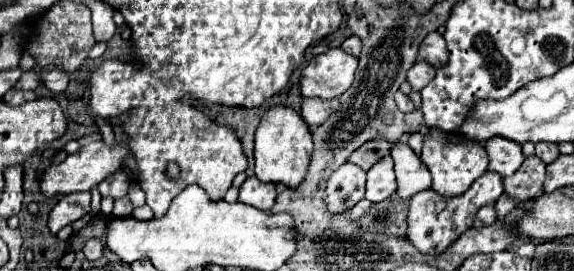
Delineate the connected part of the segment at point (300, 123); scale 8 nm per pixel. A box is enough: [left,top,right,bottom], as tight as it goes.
[255,106,313,188]

